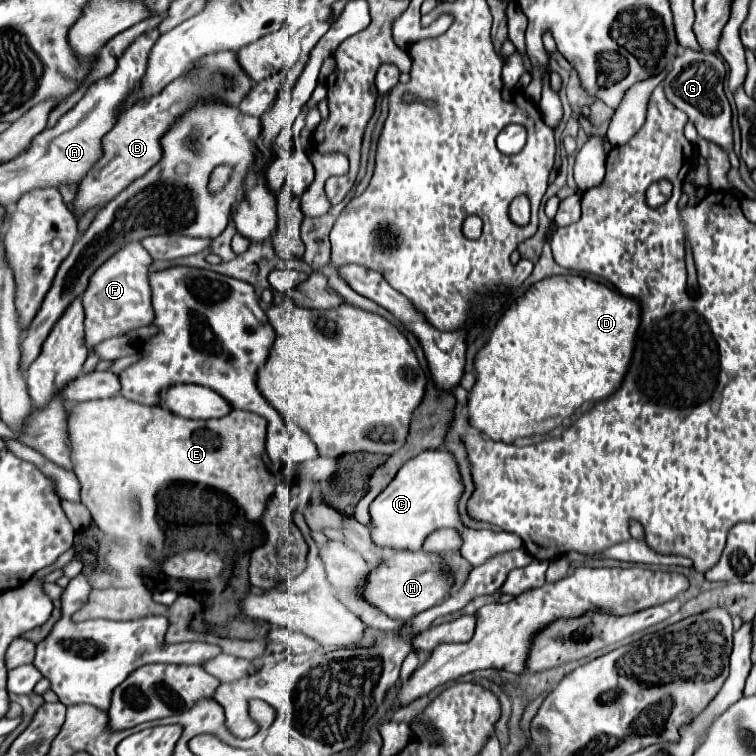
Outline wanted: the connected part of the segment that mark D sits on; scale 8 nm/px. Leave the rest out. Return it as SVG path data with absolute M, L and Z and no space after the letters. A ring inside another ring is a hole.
M566 274L566 276L550 276L550 278L544 278L544 280L536 282L536 284L532 284L522 296L518 296L502 312L502 316L496 322L496 328L492 330L490 340L474 356L476 382L474 382L472 390L468 392L468 422L470 422L470 426L480 430L482 434L490 436L492 440L502 440L502 442L508 442L508 444L514 442L516 438L530 438L530 436L550 438L552 430L560 428L562 422L566 418L570 418L576 412L576 408L580 408L584 402L588 402L588 400L592 400L592 402L604 400L612 392L616 392L616 388L620 388L622 378L624 378L624 374L628 370L628 364L630 364L630 356L632 356L634 336L636 336L636 330L638 330L638 324L640 324L640 306L636 304L636 300L630 300L630 298L618 294L618 292L612 292L604 284L594 282L590 278Z

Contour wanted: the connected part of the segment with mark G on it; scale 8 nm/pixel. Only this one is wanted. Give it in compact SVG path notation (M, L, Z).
M684 50L674 60L672 70L664 80L664 92L666 92L666 98L672 104L676 104L676 108L686 112L688 120L696 126L698 136L724 148L724 152L728 152L731 166L738 168L740 159L732 150L732 110L724 94L724 76L726 76L726 66L714 54Z

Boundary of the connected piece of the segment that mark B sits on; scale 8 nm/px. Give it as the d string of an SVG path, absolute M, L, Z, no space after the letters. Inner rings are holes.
M218 52L200 58L194 72L176 78L160 94L134 104L128 112L124 112L124 116L118 118L112 132L104 136L102 158L96 162L96 168L92 168L92 172L88 172L88 176L84 176L84 180L78 184L76 196L72 200L72 214L80 218L84 212L96 208L98 204L110 202L132 180L144 176L144 172L148 172L148 168L152 168L152 164L156 164L162 156L160 138L174 124L174 120L188 110L188 106L196 104L202 98L218 98L222 102L238 106L240 100L250 92L250 88L252 80L236 62L236 52Z

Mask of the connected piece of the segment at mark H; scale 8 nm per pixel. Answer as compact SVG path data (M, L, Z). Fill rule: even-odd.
M388 552L380 564L366 576L360 596L394 620L410 620L412 616L442 602L450 592L450 576L442 568L440 558L428 552Z

